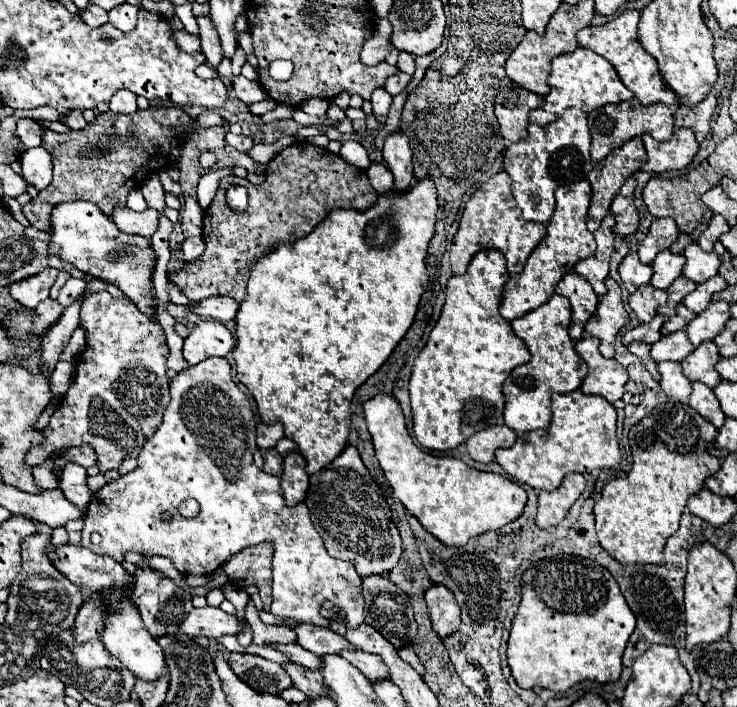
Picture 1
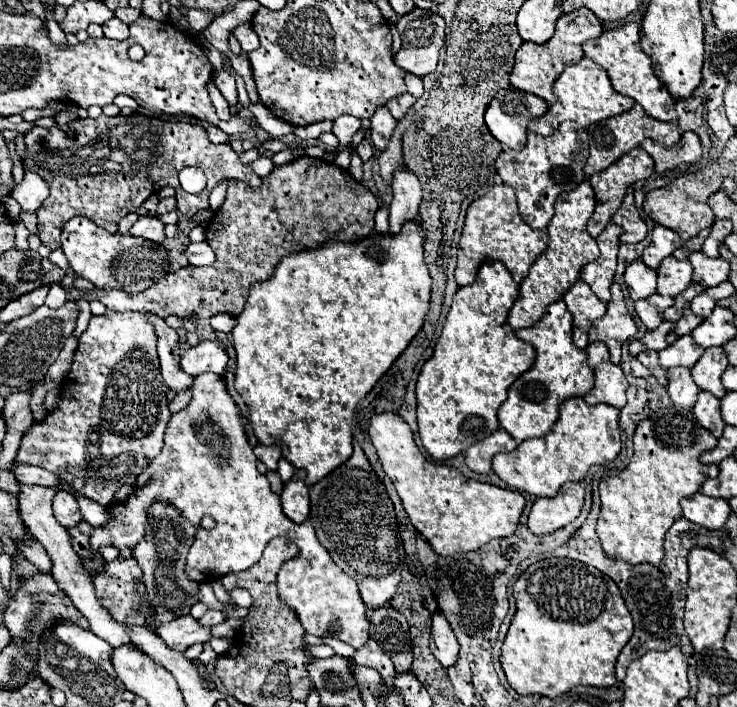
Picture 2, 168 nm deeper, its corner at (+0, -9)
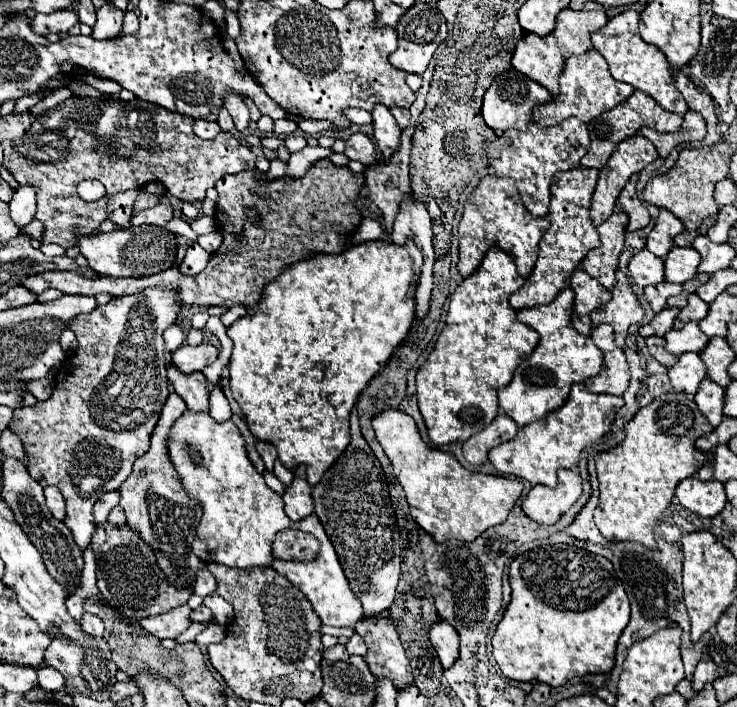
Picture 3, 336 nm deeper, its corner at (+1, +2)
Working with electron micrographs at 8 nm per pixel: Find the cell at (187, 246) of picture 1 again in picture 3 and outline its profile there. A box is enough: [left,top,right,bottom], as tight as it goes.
[198,231,222,253]

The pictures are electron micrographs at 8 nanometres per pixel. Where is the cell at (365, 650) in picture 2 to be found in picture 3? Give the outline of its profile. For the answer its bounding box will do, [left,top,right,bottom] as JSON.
[346,635,368,655]

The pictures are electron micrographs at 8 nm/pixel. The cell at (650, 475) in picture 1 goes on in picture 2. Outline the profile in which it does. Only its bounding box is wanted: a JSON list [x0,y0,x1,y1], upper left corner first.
[597,406,715,564]

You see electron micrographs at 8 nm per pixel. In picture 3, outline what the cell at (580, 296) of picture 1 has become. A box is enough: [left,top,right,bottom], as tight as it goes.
[572,269,610,335]

